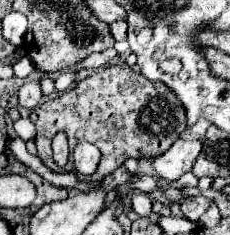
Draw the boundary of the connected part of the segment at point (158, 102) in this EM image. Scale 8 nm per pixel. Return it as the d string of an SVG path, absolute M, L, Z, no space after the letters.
M125 62L87 76L71 92L59 98L41 102L33 108L29 118L37 126L37 156L53 172L75 172L73 162L69 162L65 168L59 168L51 158L51 140L59 130L63 130L69 138L69 161L73 148L83 140L95 144L101 150L99 168L85 178L89 182L101 182L127 158L155 158L163 154L187 128L185 108L173 90L169 90L163 82L147 80L141 72L127 66Z

